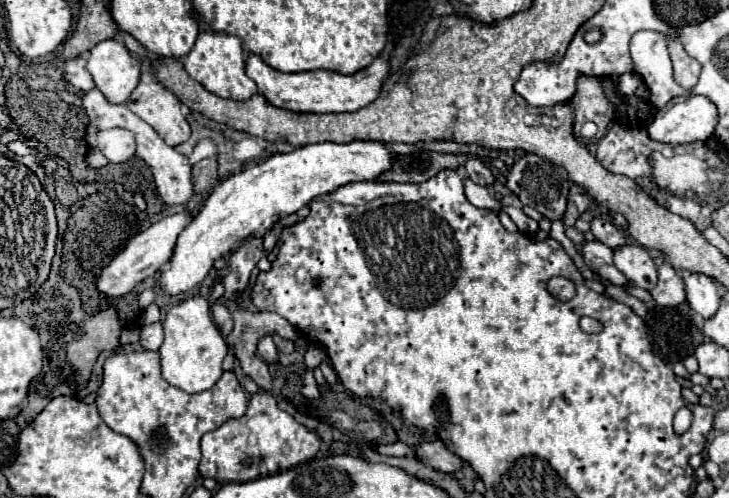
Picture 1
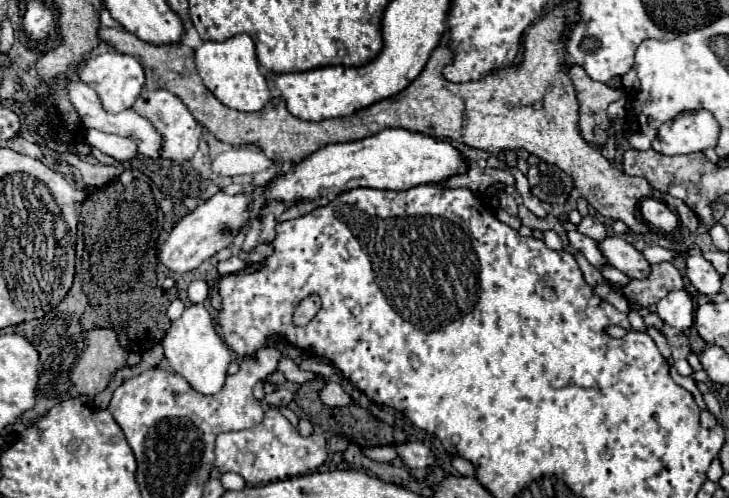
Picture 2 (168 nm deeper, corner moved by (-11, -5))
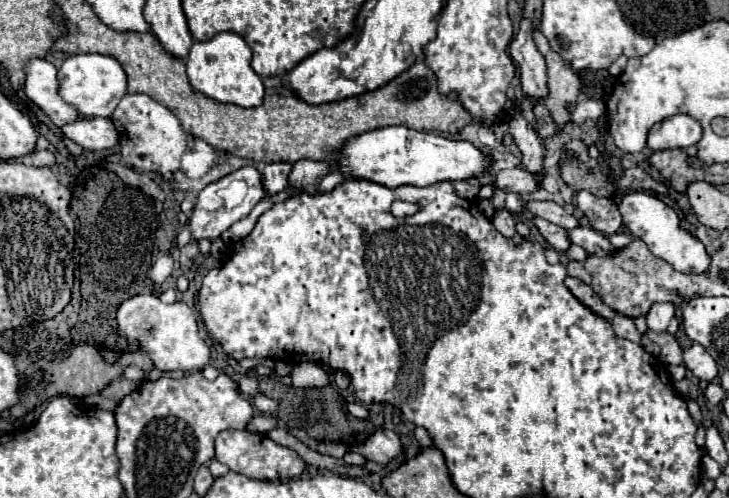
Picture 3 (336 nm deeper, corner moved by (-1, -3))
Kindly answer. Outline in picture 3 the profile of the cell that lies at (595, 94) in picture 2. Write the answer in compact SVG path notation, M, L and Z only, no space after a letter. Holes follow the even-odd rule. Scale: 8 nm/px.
M534 30L534 42L540 50L540 54L546 58L548 66L548 88L550 94L544 100L550 108L550 114L558 126L564 126L572 120L572 112L576 108L578 94L582 90L582 82L574 70L570 70L564 60L550 50L550 44L546 44L546 38L540 30Z

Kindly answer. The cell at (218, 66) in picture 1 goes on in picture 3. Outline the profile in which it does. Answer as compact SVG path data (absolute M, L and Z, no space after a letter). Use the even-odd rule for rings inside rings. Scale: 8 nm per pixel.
M220 32L208 42L194 42L188 54L188 80L190 84L212 100L224 104L236 104L242 108L254 108L262 104L264 84L262 78L250 66L252 52L242 36L234 32Z

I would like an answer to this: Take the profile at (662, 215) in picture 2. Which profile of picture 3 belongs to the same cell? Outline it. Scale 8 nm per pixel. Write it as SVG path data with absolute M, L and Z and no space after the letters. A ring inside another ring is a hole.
M628 192L622 196L618 208L622 214L624 226L632 232L632 236L646 242L648 250L654 256L666 260L674 270L682 274L702 274L708 270L710 256L706 254L704 244L680 228L678 214L662 198L648 192Z

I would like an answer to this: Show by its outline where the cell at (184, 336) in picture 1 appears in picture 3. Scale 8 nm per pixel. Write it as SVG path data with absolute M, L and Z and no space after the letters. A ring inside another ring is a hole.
M134 296L118 306L118 328L130 341L140 342L158 370L202 370L210 362L210 348L200 338L194 312L184 304L164 304L156 296Z

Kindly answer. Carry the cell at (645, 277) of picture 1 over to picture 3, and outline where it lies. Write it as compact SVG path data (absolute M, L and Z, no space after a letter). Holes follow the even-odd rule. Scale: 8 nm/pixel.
M580 226L568 232L572 244L582 246L588 254L596 254L596 256L612 256L616 252L616 248L610 244L610 240L602 234L596 232L590 226Z

